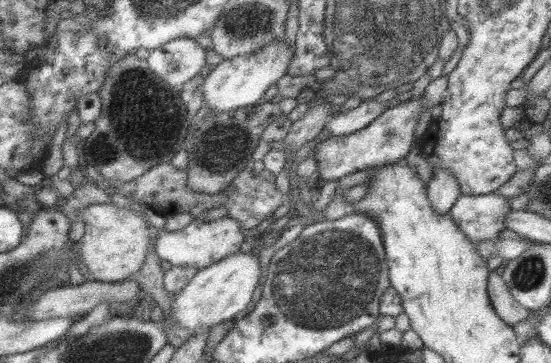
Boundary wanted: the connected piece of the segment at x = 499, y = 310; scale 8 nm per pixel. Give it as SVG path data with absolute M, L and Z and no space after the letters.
M493 270L488 273L486 290L494 312L496 312L506 324L513 325L514 323L526 320L526 318L530 316L531 311L520 306L520 304L514 300L502 277L494 273Z

